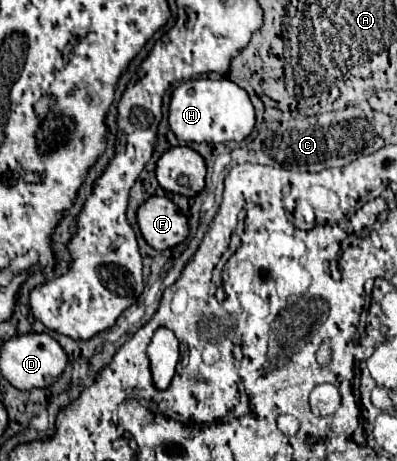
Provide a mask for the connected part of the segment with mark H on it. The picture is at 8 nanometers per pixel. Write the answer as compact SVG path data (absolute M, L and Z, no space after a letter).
M193 79L181 83L169 103L169 125L181 141L197 143L221 143L221 141L243 141L253 125L255 111L245 89L231 79Z

